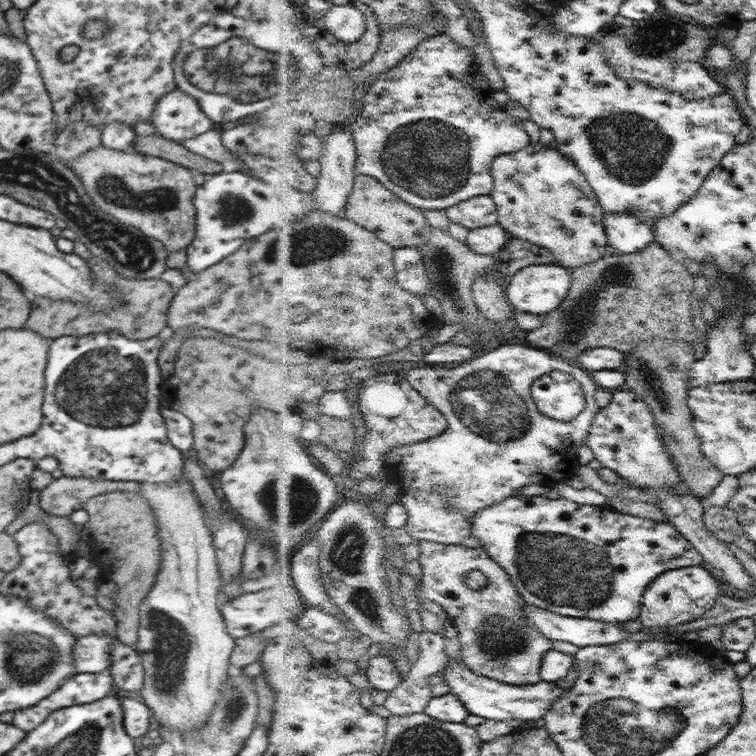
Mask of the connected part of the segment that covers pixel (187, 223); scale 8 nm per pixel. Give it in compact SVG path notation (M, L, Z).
M103 145L64 164L82 180L86 193L102 213L159 240L170 253L187 248L192 242L196 228L193 198L197 190L192 170L157 157L120 152Z

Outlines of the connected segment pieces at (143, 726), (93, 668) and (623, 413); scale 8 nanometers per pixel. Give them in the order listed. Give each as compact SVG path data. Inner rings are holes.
M125 694L122 698L123 725L125 731L134 739L144 736L154 726L150 717L153 715L134 694Z
M104 634L80 637L74 645L72 660L76 673L107 673L110 669L110 646L114 640Z
M618 390L613 393L613 401L595 418L587 444L595 450L599 461L634 487L663 488L667 484L678 484L683 478L658 427L654 409L646 399L634 391Z

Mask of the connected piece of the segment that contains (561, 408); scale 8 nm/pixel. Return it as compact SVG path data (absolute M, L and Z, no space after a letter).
M564 371L541 376L532 389L540 412L551 418L572 422L586 410L588 404L581 381Z

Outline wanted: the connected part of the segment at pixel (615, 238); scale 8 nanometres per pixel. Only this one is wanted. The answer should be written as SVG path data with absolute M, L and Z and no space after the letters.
M608 213L605 224L611 246L624 253L640 253L657 240L655 228L628 213Z

